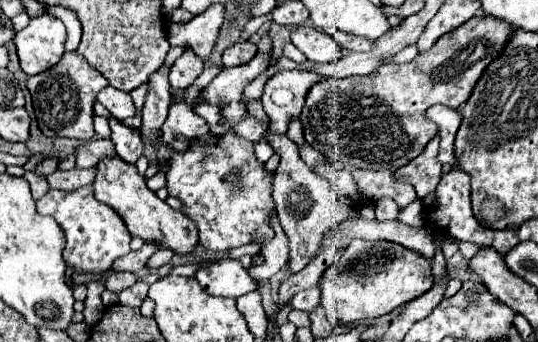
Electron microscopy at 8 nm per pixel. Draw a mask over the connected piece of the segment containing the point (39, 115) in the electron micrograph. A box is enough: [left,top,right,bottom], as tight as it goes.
[27,52,107,140]

